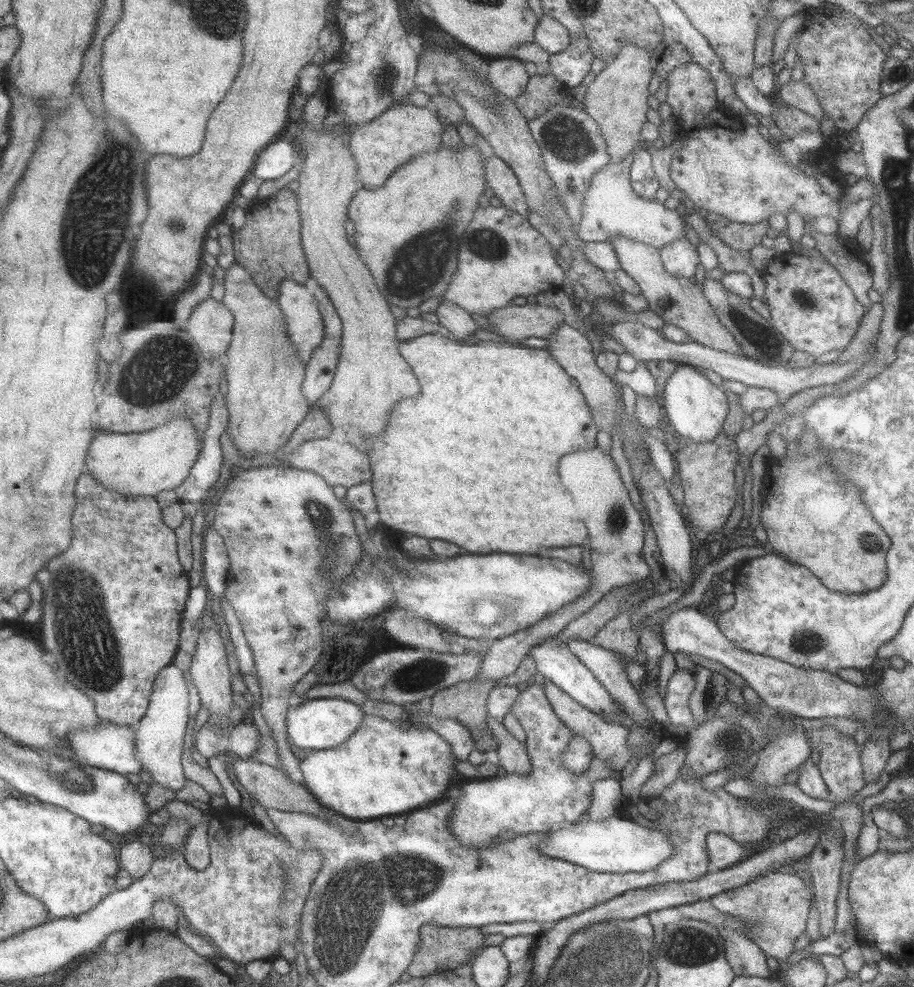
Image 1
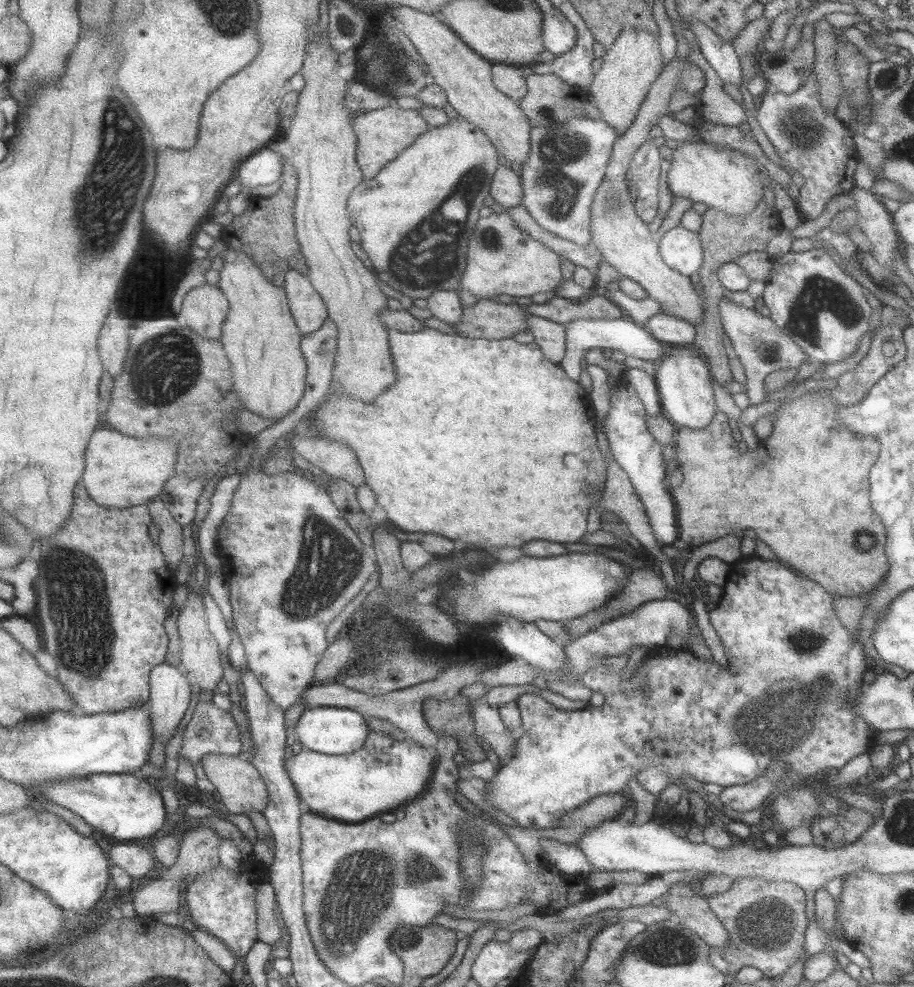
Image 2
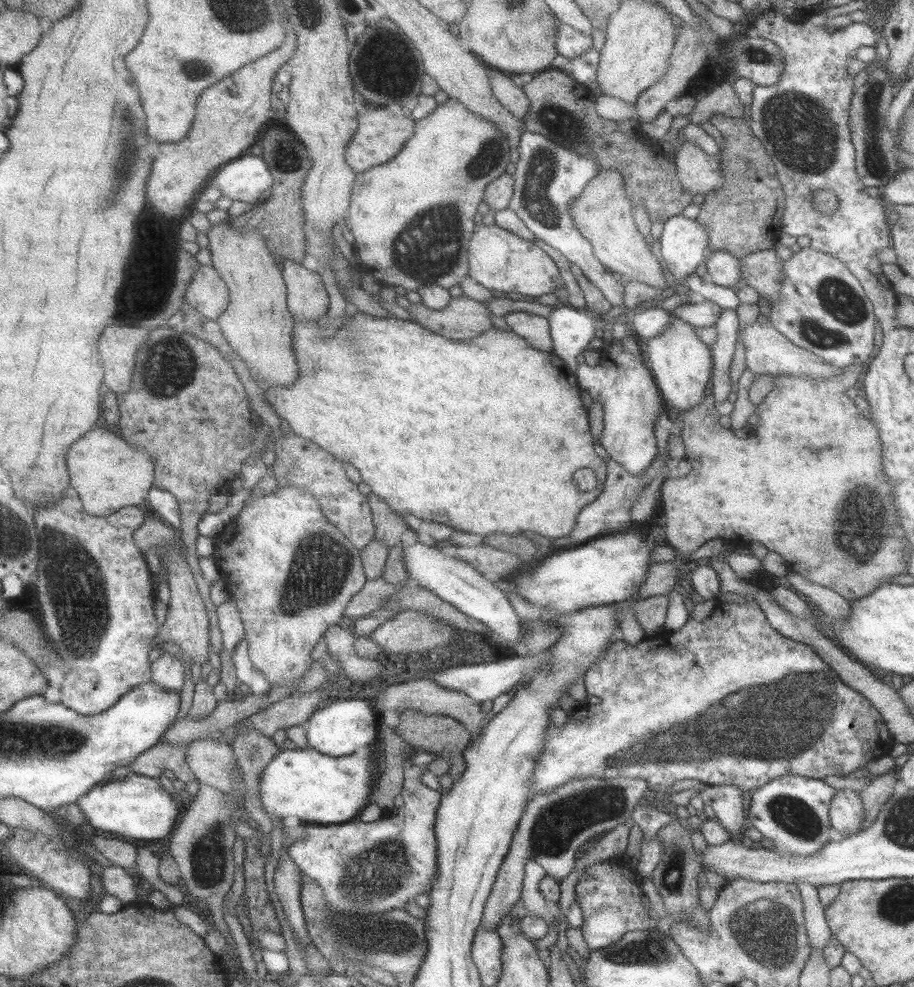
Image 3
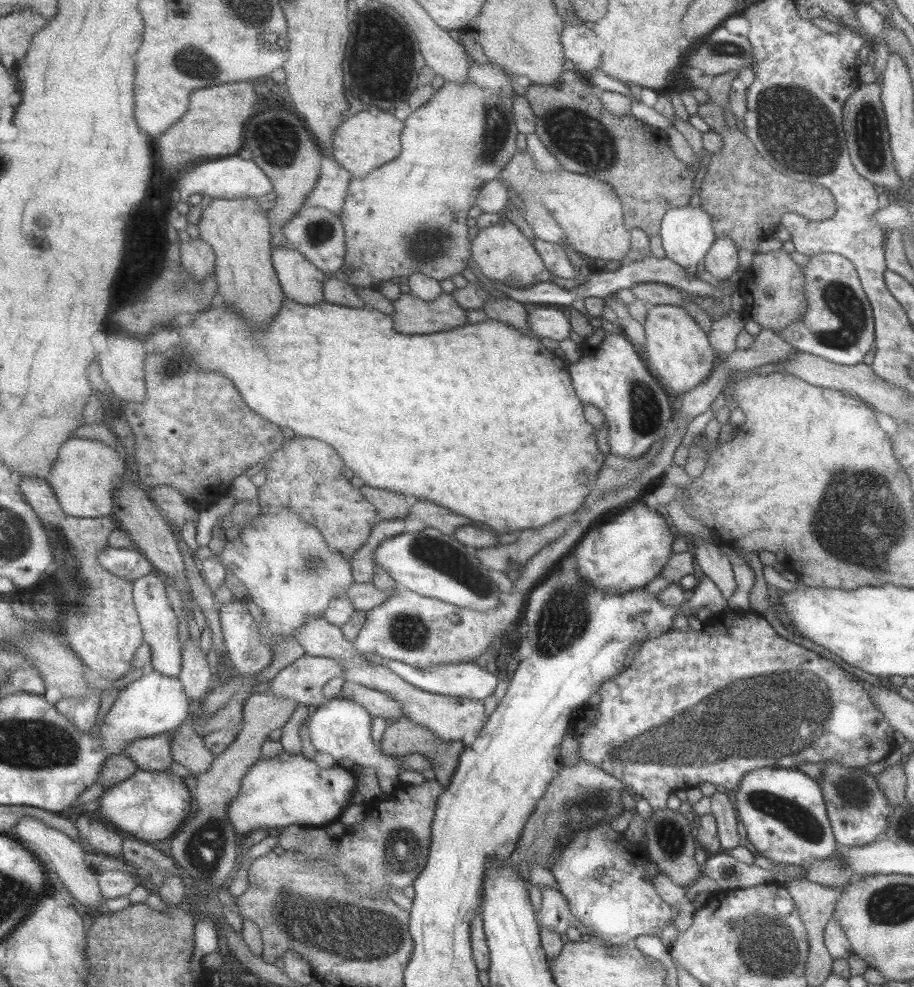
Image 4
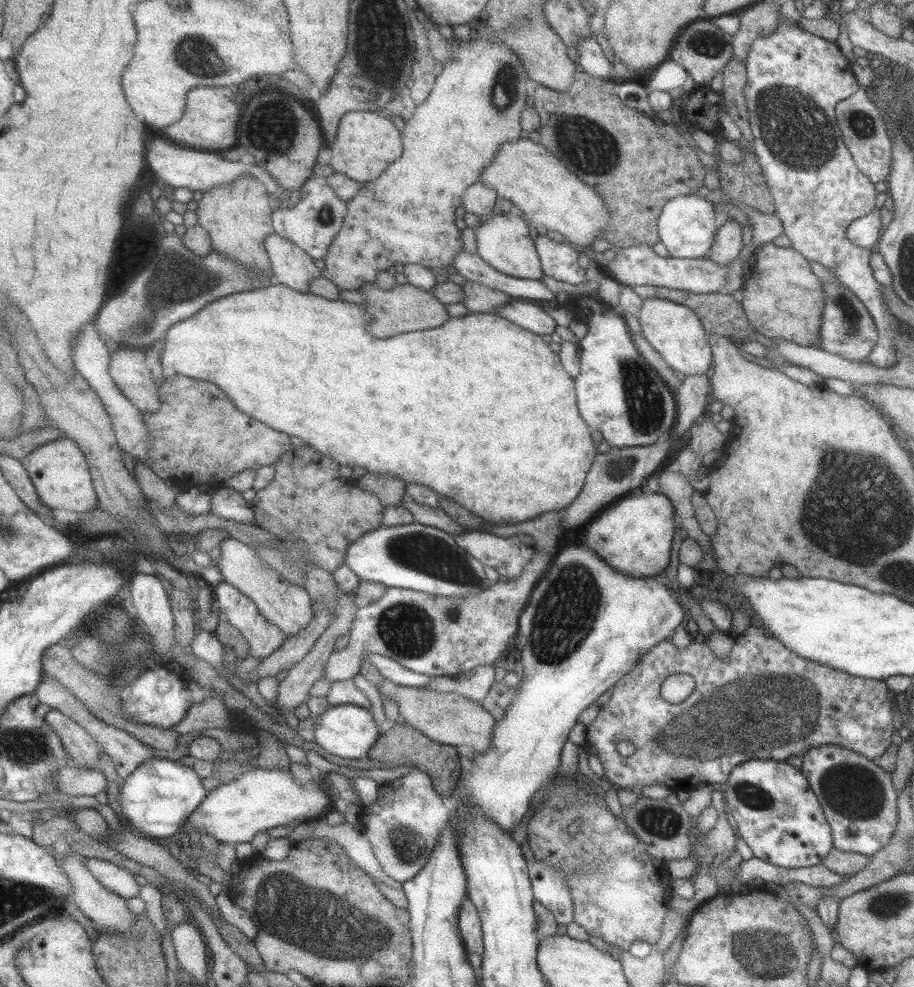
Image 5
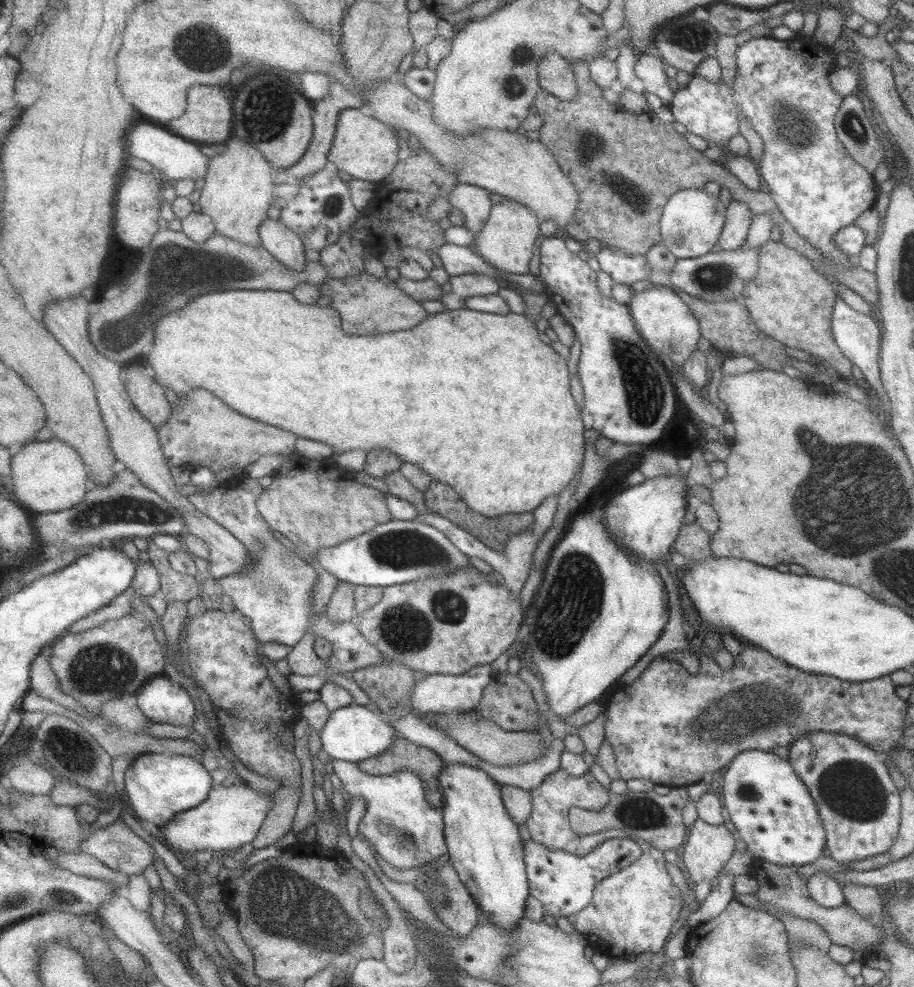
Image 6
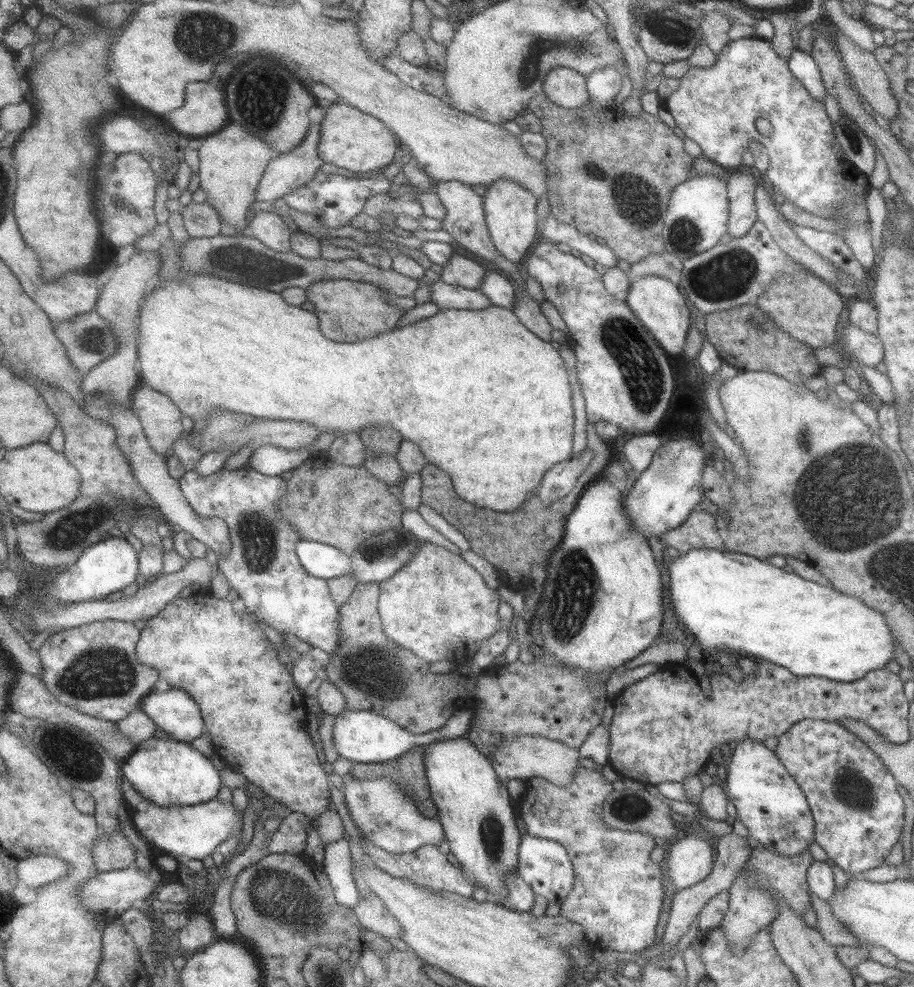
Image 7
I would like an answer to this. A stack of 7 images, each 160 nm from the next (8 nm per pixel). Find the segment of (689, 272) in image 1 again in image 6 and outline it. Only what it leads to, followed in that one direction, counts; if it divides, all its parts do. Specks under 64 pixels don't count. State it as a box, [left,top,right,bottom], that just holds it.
[659,188,726,259]

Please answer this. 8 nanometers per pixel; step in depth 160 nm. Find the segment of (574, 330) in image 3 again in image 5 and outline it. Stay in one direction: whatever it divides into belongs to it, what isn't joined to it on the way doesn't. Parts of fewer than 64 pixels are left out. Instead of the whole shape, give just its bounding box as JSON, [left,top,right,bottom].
[494,299,556,335]

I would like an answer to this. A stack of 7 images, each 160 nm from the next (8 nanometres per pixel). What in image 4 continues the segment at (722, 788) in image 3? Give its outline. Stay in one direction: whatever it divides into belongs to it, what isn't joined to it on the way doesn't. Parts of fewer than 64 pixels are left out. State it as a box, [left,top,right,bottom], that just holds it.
[710,789,742,850]

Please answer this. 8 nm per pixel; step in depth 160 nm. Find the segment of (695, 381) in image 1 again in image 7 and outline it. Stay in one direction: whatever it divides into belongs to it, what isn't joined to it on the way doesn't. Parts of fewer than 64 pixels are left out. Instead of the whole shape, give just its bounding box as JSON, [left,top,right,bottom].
[625,275,690,356]

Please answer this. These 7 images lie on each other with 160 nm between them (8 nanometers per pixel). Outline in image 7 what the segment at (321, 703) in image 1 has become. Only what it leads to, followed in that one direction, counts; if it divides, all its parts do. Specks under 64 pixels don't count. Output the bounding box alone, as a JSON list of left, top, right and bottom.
[331,710,472,763]

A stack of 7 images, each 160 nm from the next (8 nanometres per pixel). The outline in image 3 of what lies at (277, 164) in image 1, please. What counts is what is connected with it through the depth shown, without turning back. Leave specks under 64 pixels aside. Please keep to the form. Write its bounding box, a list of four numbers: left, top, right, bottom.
[208,150,272,203]

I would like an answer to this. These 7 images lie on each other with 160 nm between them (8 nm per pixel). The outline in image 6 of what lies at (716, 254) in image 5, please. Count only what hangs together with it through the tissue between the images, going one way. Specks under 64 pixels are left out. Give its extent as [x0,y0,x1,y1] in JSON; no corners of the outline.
[716,198,752,250]

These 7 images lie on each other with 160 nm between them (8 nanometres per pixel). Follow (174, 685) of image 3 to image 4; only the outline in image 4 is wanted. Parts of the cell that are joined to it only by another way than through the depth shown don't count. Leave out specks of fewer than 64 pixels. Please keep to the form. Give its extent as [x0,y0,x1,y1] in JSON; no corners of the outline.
[132,573,181,677]

